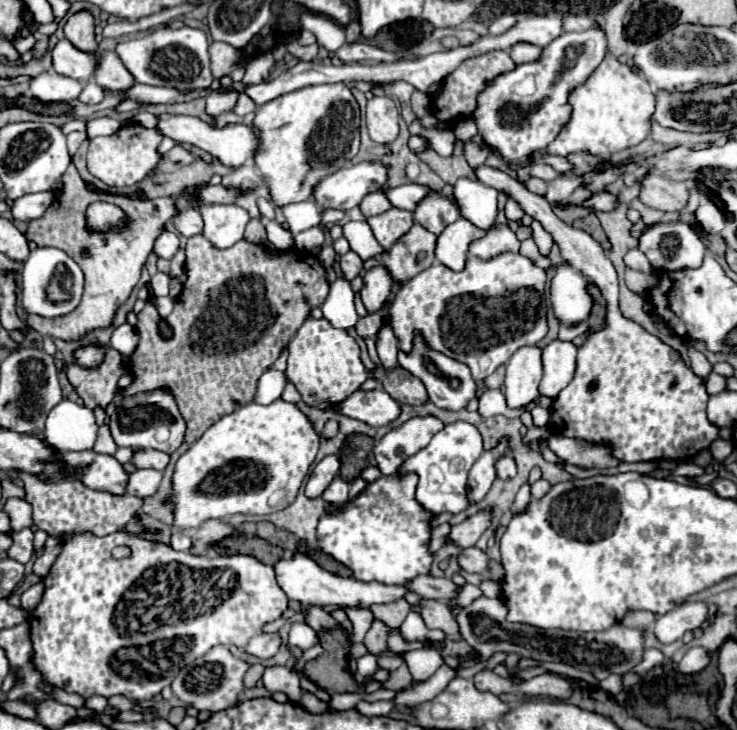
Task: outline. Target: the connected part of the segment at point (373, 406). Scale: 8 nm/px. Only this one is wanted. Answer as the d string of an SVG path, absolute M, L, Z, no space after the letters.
M376 388L372 392L356 390L354 396L346 398L342 404L334 406L334 410L342 412L350 418L362 420L374 428L380 428L380 426L394 422L400 416L402 406L386 390Z

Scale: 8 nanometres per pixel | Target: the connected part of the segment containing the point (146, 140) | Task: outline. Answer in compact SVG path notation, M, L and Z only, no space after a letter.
M128 124L112 136L92 138L88 148L88 170L108 186L132 186L148 176L150 170L158 164L160 154L156 152L156 146L160 140L162 136L158 136L158 132L142 128L138 124Z

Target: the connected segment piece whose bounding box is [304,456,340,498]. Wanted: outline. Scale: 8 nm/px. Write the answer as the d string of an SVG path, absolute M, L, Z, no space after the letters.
M326 456L324 460L320 460L314 466L314 470L312 470L312 474L310 474L308 482L306 482L304 494L308 498L318 498L328 488L330 480L334 480L334 476L338 474L338 470L340 470L338 456Z

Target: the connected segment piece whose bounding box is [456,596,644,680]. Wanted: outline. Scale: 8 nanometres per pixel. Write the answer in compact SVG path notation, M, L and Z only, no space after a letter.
M486 596L474 600L470 606L462 608L456 616L464 640L478 650L480 660L488 660L496 652L516 652L526 658L540 662L564 662L582 672L590 672L594 678L604 680L610 674L624 674L642 660L642 632L622 626L620 622L602 632L568 632L568 630L542 630L528 624L514 624L506 620L508 608L502 598L490 600Z

